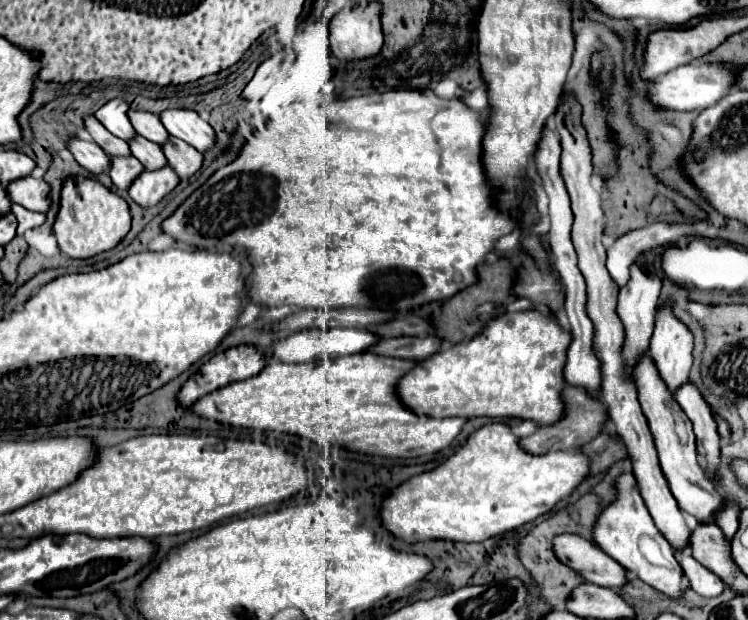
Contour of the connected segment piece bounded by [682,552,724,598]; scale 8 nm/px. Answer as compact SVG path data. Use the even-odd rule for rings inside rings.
M690 552L682 554L682 568L684 568L686 578L690 580L690 588L694 592L698 592L700 596L704 596L704 598L716 598L716 596L722 594L724 582L716 574L708 572L708 568L704 568L700 562L696 562L690 556Z

